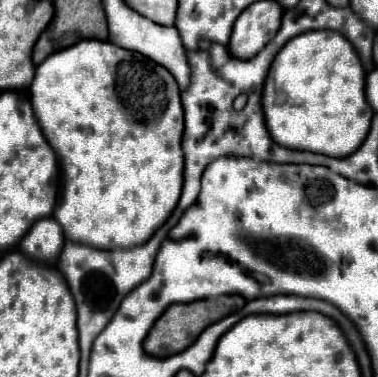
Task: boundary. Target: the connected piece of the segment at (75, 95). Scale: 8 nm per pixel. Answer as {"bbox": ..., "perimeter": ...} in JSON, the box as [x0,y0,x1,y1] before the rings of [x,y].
{"bbox":[30,40,184,250],"perimeter":[[[82,40],[72,48],[66,48],[62,52],[48,56],[36,68],[36,76],[34,76],[32,86],[30,86],[30,96],[32,96],[32,110],[34,110],[34,116],[40,124],[40,130],[44,132],[44,138],[48,140],[52,150],[56,152],[56,156],[62,164],[62,170],[64,170],[62,200],[54,208],[52,216],[62,226],[66,240],[76,242],[76,244],[84,244],[90,248],[98,248],[98,250],[126,250],[126,248],[134,248],[134,246],[148,242],[150,236],[168,220],[168,216],[176,208],[176,204],[180,200],[180,190],[182,190],[184,160],[182,160],[182,152],[180,152],[180,138],[182,138],[182,130],[184,130],[184,118],[182,118],[180,90],[178,90],[178,84],[172,78],[172,74],[166,68],[162,68],[160,64],[152,62],[150,58],[146,58],[138,52],[118,48],[112,42]]]}

